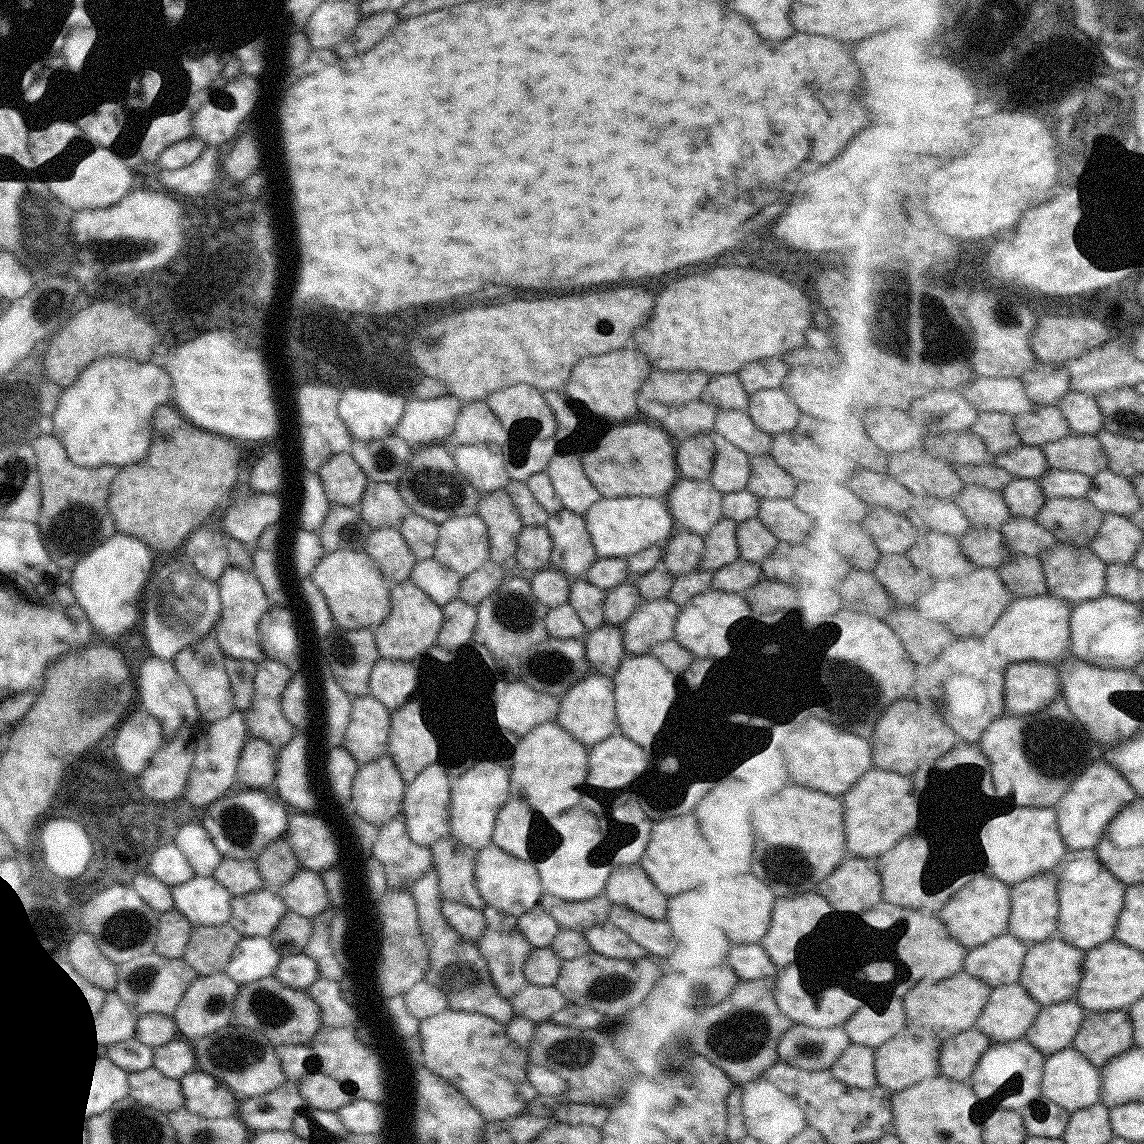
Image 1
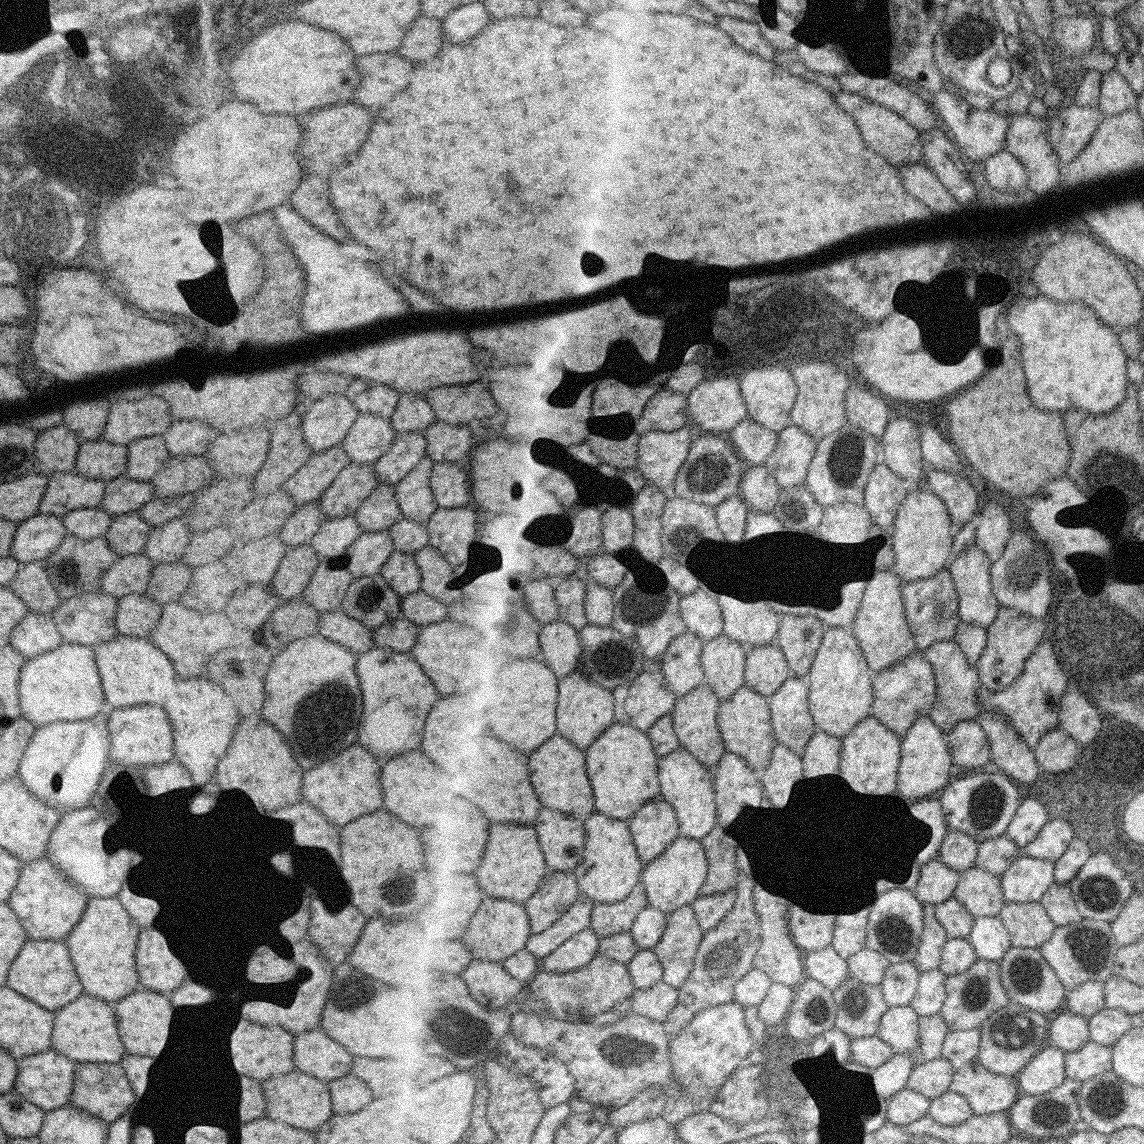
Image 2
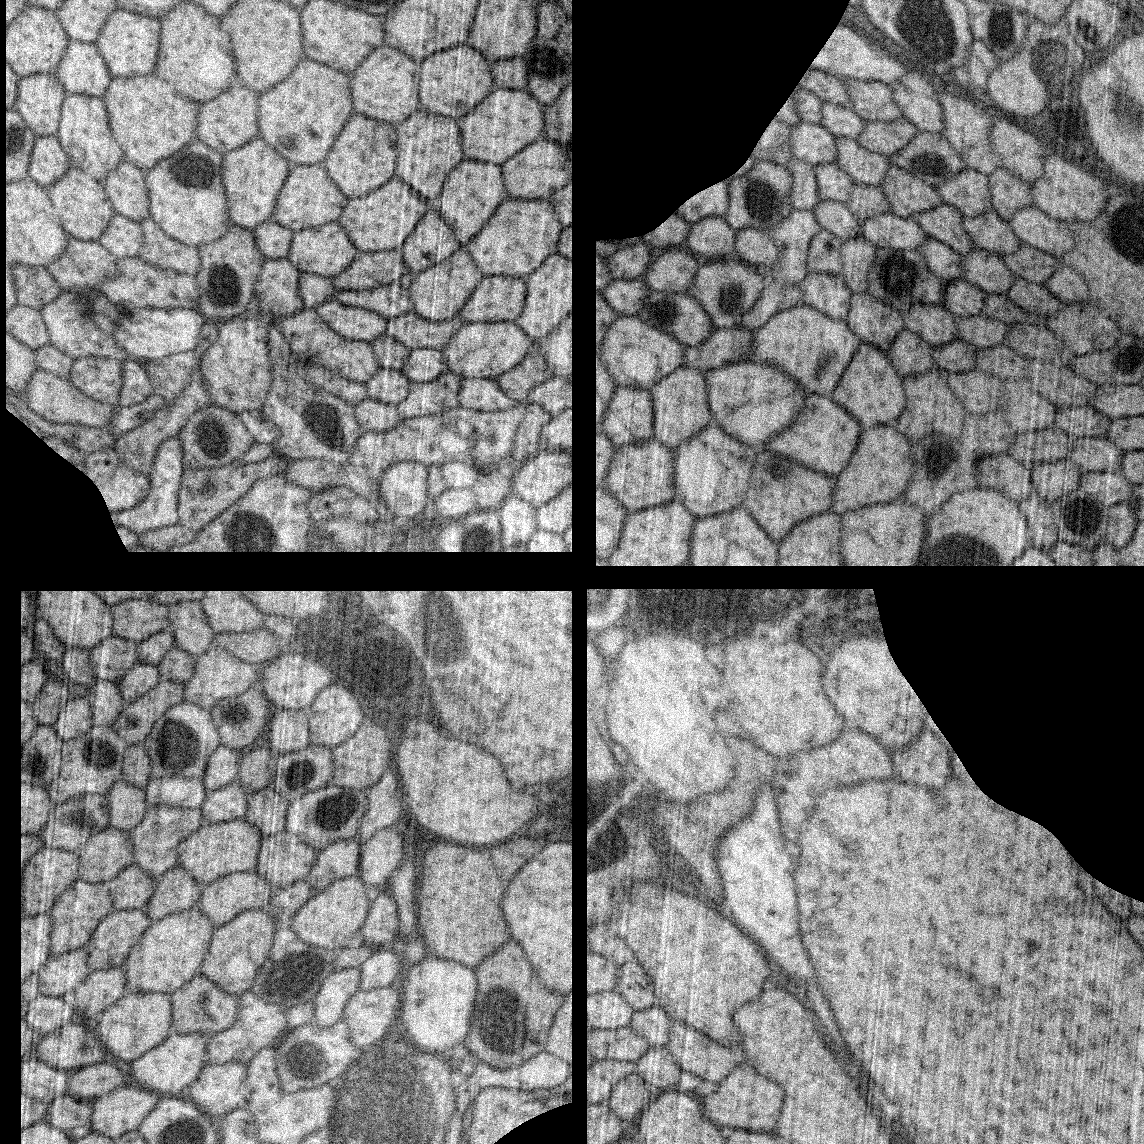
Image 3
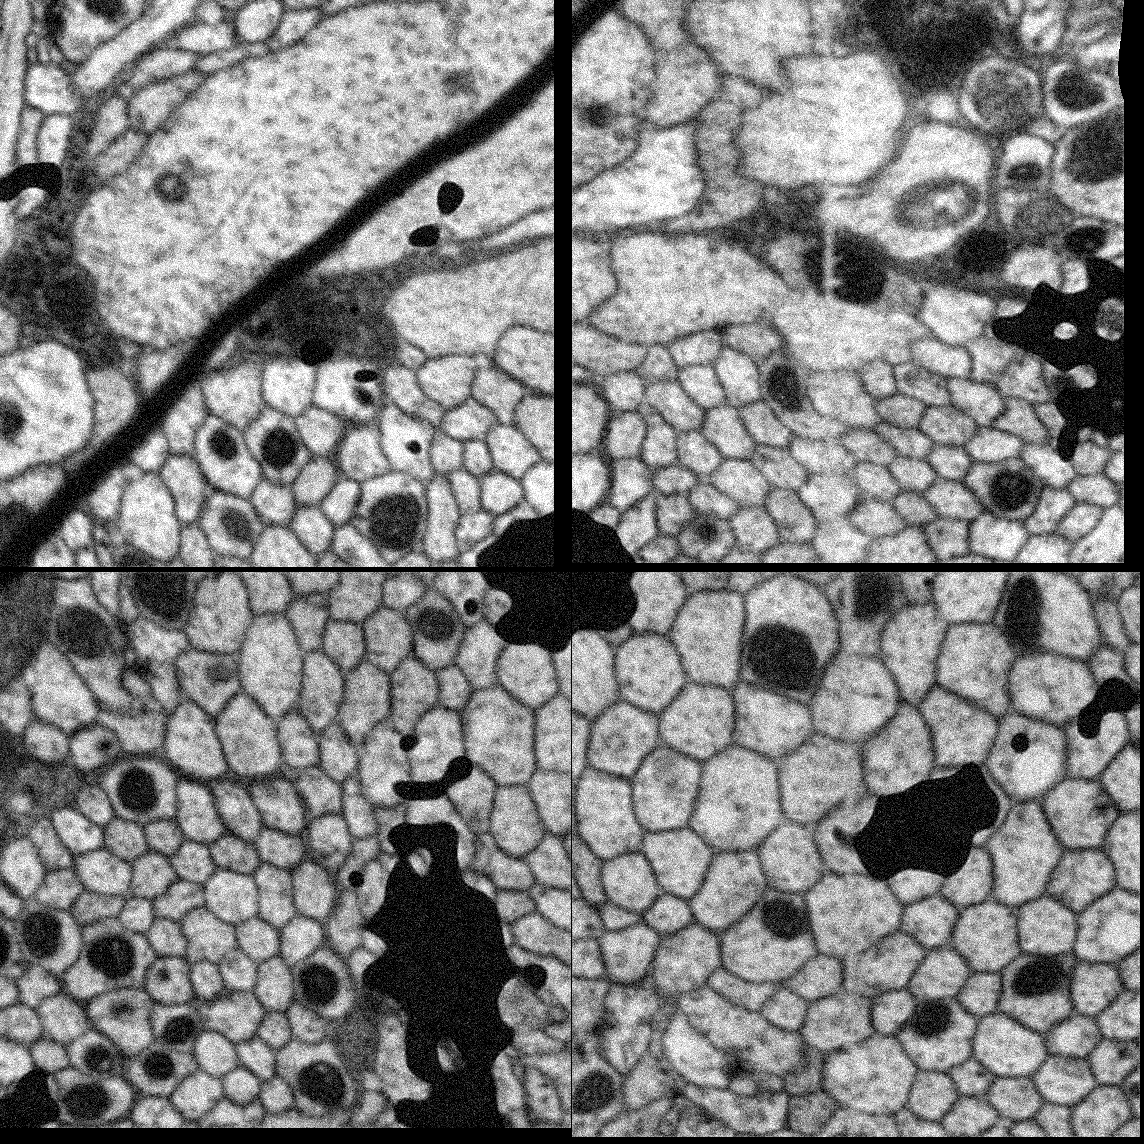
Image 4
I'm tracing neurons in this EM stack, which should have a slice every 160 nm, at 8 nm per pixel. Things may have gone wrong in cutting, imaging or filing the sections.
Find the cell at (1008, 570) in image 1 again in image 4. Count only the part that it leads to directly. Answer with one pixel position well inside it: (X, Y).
(948, 537)

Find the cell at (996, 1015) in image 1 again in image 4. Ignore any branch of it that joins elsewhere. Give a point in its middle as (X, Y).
(943, 973)

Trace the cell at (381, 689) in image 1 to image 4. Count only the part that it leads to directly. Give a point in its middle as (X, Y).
(342, 641)

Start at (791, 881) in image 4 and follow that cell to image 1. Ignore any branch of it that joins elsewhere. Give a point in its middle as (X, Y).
(852, 886)

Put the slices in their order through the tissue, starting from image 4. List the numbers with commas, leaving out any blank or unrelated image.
4, 3, 2, 1

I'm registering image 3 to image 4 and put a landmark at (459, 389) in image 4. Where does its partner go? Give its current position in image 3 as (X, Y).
(211, 607)

